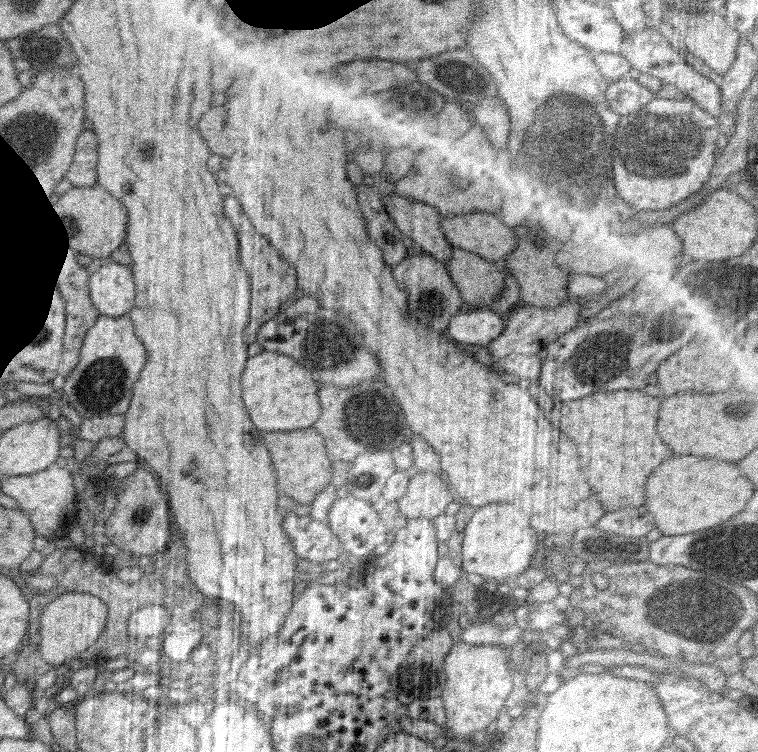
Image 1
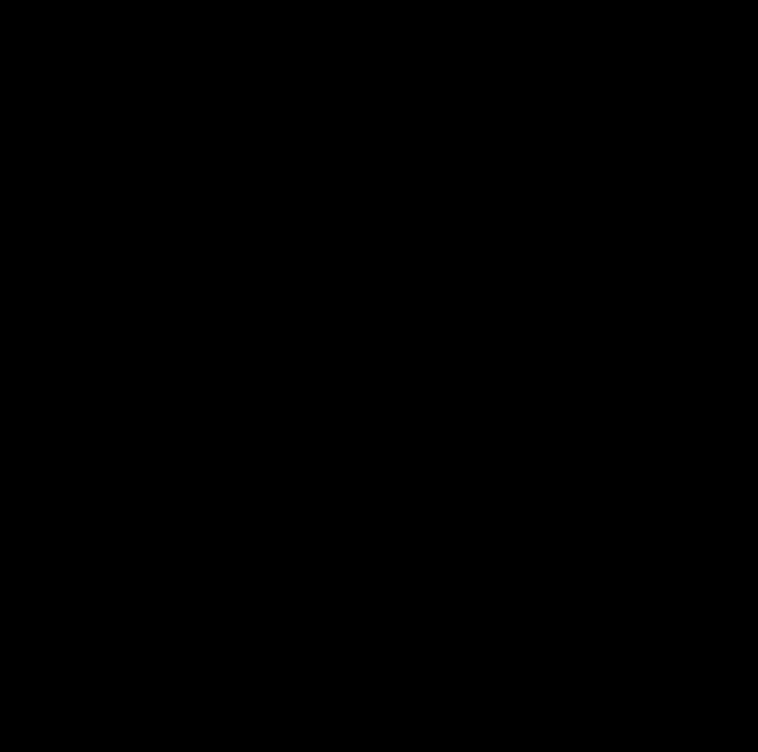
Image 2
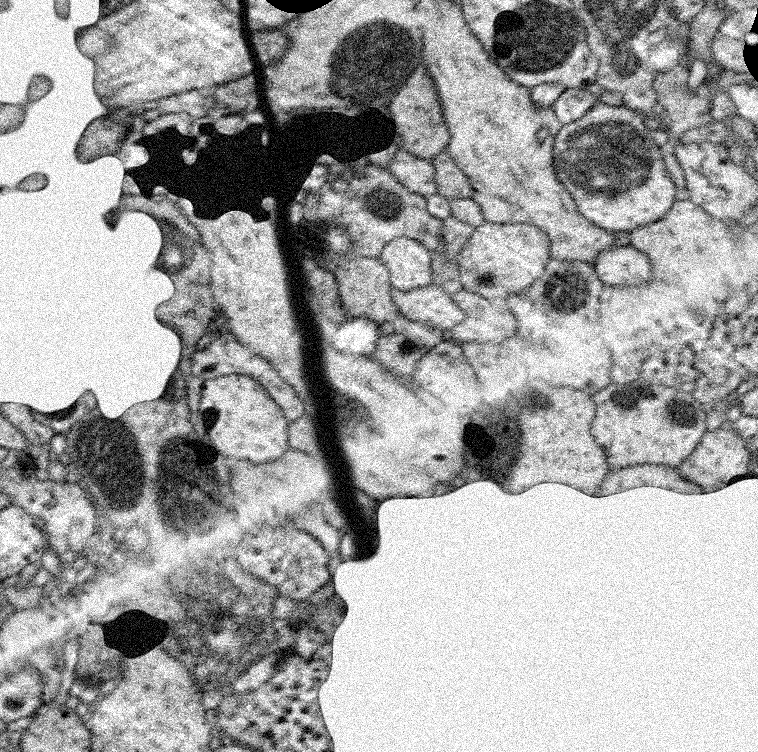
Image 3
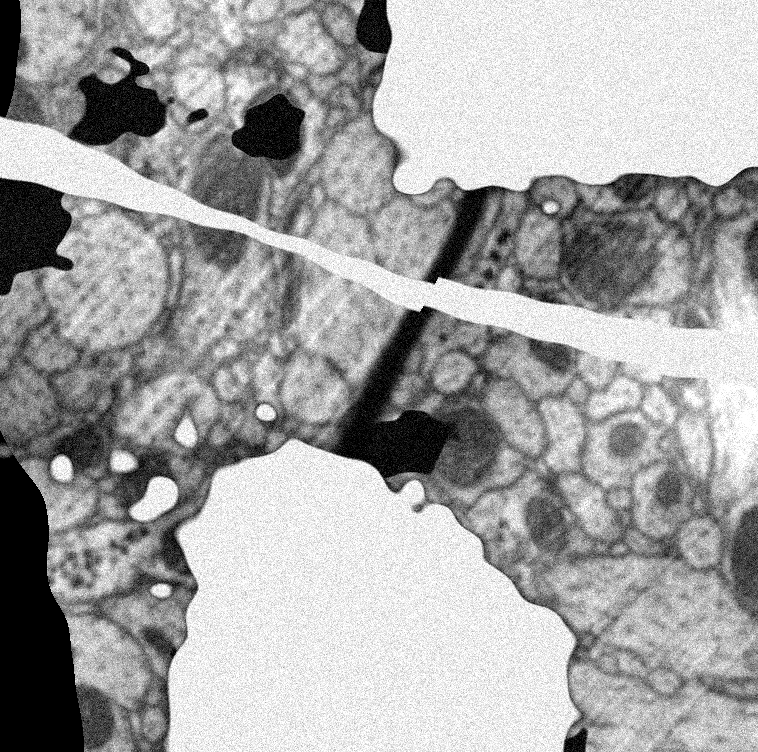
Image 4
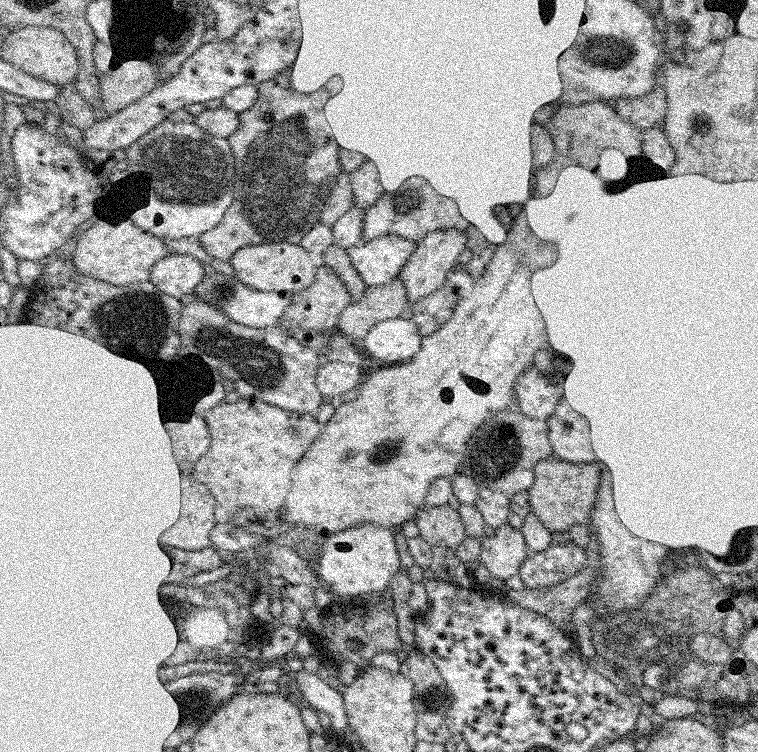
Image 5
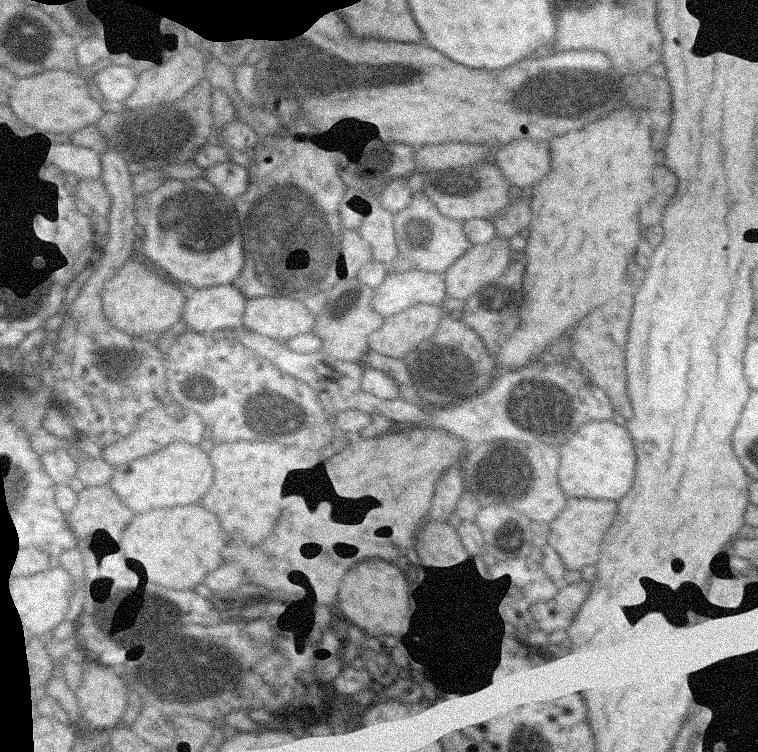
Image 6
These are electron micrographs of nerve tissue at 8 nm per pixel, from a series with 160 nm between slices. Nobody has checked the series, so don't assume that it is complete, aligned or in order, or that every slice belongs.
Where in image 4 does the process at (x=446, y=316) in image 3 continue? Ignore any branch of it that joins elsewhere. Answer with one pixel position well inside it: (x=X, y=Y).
(x=521, y=428)

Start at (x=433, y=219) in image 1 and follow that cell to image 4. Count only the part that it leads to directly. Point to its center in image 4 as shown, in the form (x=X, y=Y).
(x=587, y=502)

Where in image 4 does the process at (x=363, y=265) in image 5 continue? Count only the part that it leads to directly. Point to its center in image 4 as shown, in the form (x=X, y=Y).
(x=564, y=422)

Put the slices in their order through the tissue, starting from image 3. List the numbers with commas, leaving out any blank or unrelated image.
3, 5, 1, 6, 4

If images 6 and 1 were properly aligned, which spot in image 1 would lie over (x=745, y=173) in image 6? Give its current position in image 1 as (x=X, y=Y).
(x=124, y=109)

